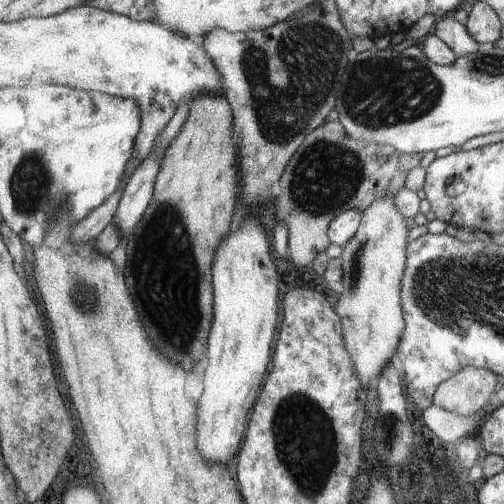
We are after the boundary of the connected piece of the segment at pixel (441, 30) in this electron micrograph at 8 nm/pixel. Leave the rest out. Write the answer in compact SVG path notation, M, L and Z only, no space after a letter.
M441 17L432 26L431 33L441 38L458 57L476 54L480 48L477 39L469 33L465 24L458 22L454 17Z

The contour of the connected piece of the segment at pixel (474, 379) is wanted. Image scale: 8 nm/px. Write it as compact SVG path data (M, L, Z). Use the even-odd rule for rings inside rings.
M465 367L438 385L433 404L460 416L472 415L490 402L501 382L486 368Z

